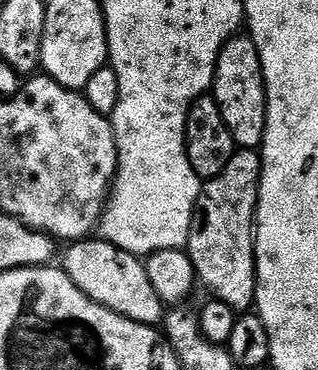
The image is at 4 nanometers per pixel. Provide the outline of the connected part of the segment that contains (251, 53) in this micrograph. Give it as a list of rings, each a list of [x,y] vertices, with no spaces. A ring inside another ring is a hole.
[[[234,36],[217,57],[217,71],[213,77],[211,97],[217,101],[223,120],[242,150],[257,150],[265,135],[267,108],[265,107],[265,77],[261,71],[259,52],[253,39]]]

